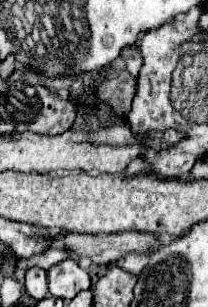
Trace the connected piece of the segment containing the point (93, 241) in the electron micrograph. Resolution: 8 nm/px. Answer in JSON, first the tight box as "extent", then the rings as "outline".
{"extent":[51,232,155,264],"outline":[[[115,232],[115,234],[51,234],[51,242],[65,240],[69,254],[87,256],[95,264],[109,264],[129,252],[147,252],[155,246],[155,236],[145,232]]]}

